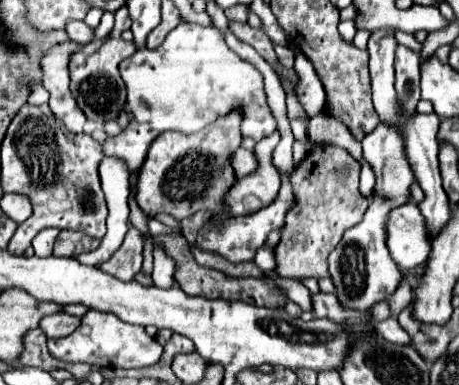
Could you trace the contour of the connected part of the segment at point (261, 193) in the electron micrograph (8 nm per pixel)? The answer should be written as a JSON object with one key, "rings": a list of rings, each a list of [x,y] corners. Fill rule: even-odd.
{"rings":[[[279,133],[263,137],[255,143],[257,169],[243,179],[237,179],[223,197],[223,205],[231,215],[247,215],[267,207],[279,191],[279,173],[273,165],[273,149],[279,143]]]}

